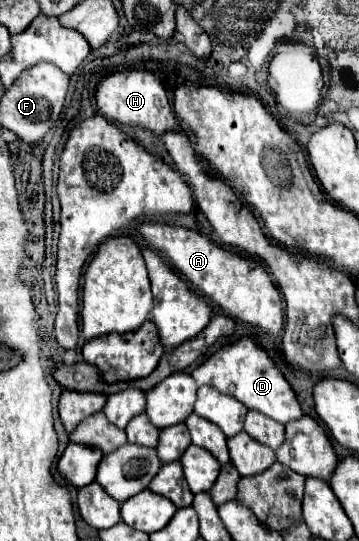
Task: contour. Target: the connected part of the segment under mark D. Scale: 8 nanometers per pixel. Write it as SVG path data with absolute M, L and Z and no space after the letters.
M243 338L235 344L221 348L213 356L209 356L201 366L197 366L191 376L197 382L197 386L217 388L221 394L237 398L249 410L261 412L279 424L289 424L303 416L303 410L293 388L279 372L279 368L271 362L263 346L259 346L253 338Z

